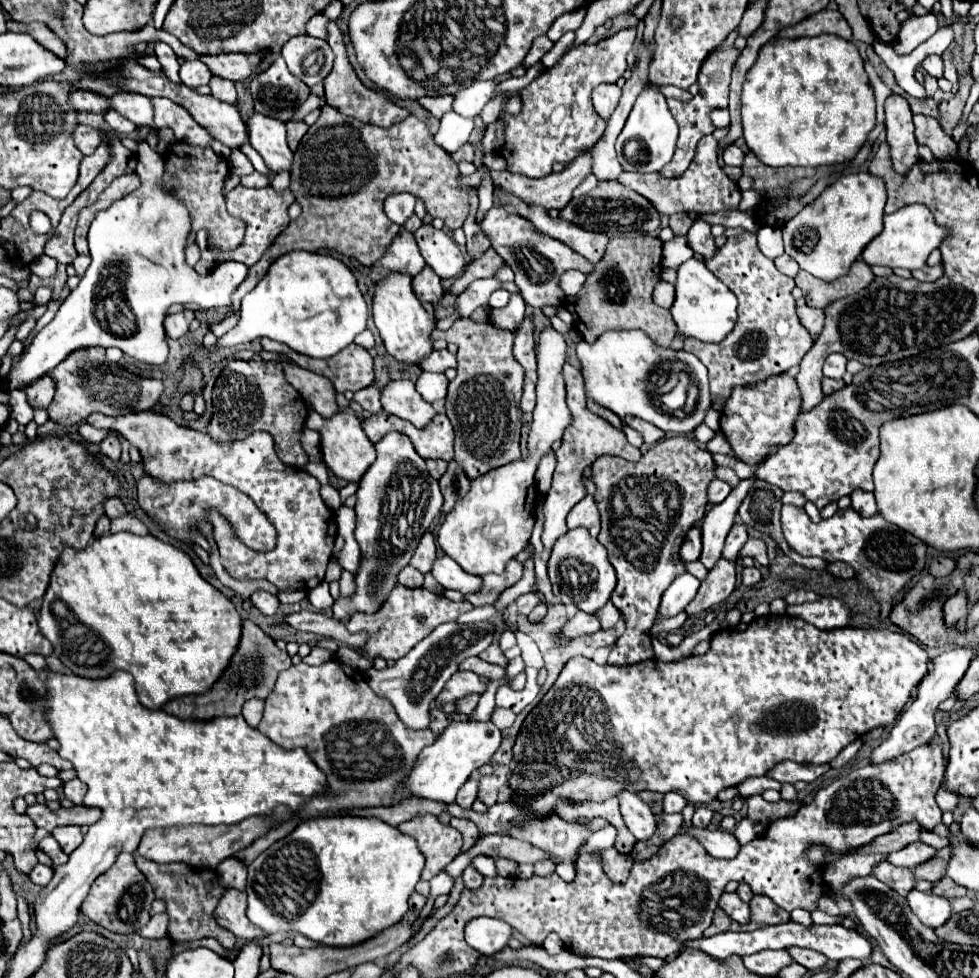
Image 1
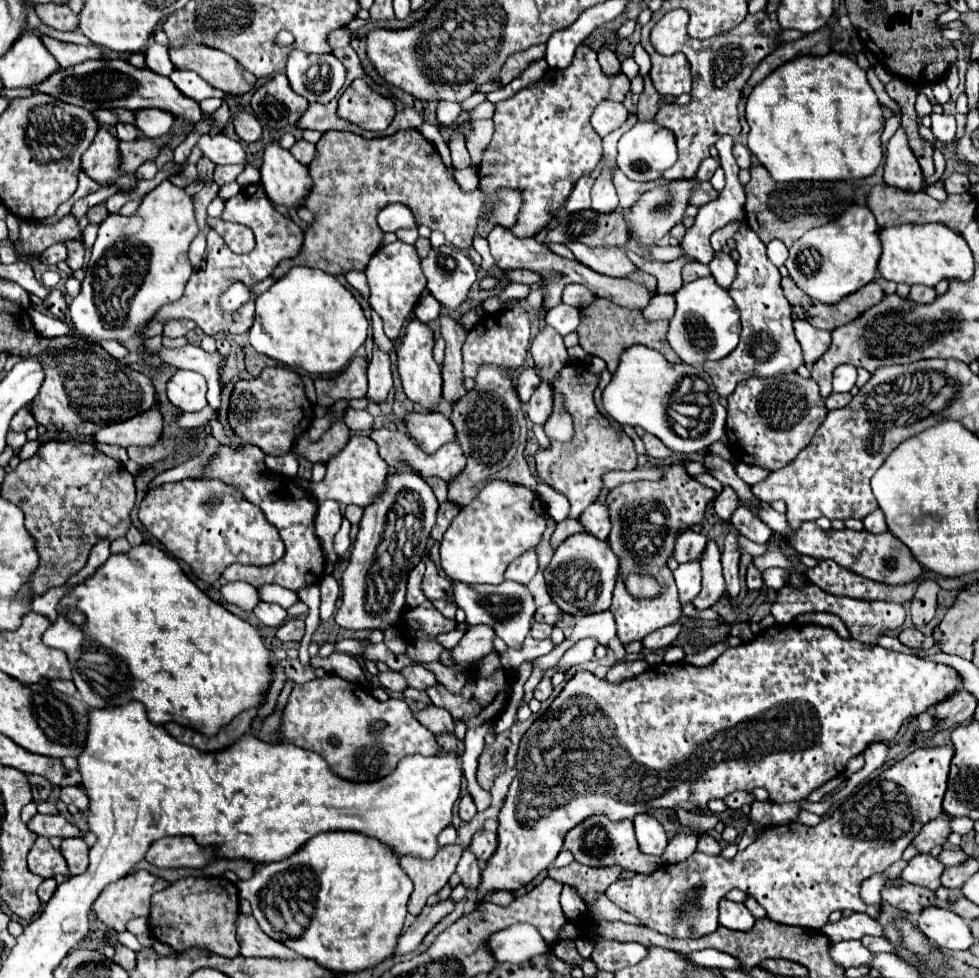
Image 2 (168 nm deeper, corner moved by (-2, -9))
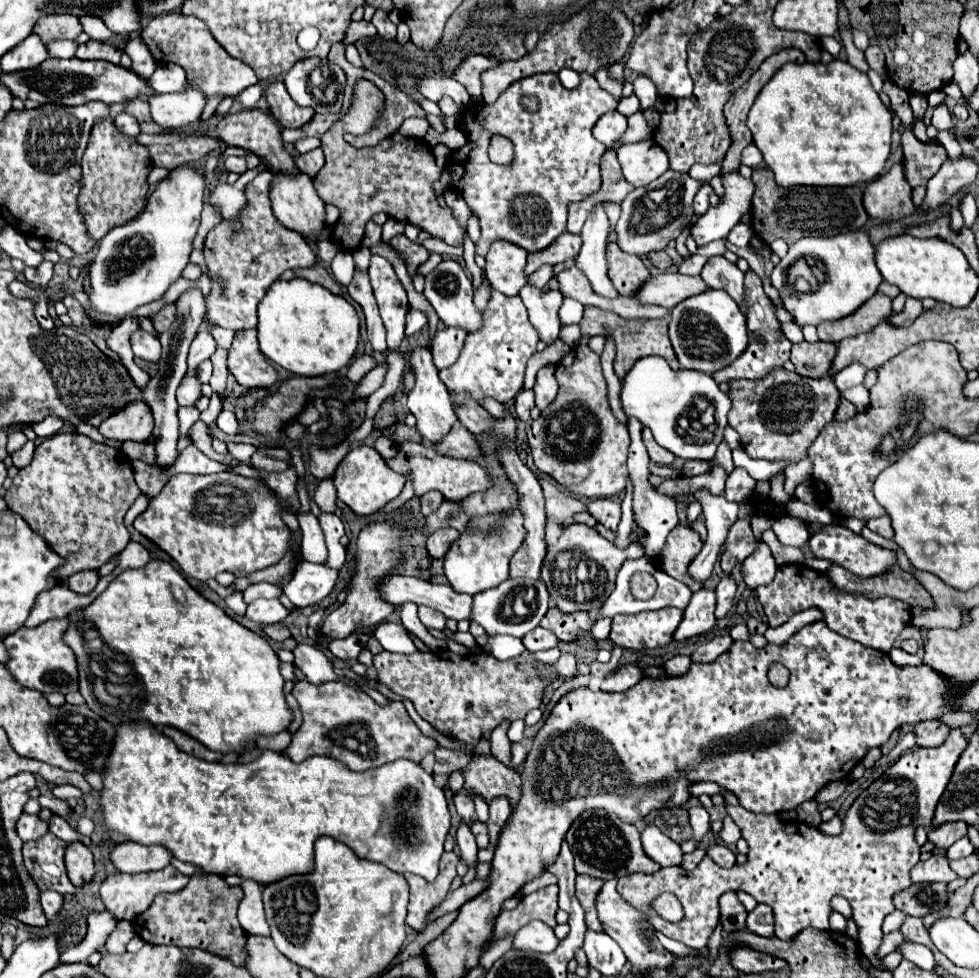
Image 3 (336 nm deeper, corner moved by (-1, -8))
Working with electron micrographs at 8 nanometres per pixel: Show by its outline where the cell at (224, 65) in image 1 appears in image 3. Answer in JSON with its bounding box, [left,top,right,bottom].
[142,12,258,98]

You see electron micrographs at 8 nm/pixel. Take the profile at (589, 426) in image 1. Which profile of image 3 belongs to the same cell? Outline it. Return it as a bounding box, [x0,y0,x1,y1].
[526,346,630,498]

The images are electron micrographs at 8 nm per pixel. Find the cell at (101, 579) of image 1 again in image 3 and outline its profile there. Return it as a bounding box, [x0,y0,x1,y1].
[64,560,292,752]

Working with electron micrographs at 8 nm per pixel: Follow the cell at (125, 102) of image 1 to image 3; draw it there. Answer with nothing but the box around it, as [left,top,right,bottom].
[150,84,206,130]

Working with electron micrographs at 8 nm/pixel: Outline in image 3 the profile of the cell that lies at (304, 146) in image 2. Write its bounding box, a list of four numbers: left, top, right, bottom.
[294,148,324,176]

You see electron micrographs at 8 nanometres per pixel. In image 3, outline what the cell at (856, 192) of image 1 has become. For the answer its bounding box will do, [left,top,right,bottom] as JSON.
[772,230,882,326]

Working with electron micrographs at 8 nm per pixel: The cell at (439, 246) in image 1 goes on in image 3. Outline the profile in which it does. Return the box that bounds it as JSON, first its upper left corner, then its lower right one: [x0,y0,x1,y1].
[424,260,482,332]

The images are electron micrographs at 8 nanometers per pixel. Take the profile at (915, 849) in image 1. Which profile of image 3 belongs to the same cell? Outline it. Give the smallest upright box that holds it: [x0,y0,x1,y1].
[912,854,956,883]

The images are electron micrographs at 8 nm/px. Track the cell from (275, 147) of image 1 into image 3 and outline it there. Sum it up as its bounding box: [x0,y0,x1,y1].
[270,172,324,236]

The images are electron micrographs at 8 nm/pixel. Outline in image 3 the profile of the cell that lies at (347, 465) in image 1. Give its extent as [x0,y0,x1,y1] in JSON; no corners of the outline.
[334,446,406,516]

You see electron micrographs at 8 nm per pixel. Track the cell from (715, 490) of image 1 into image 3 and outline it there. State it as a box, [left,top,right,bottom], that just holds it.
[724,468,756,502]

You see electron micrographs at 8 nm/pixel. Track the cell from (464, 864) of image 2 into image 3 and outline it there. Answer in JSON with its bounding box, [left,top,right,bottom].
[456,822,478,866]

